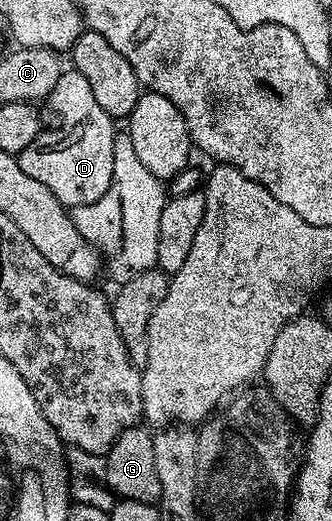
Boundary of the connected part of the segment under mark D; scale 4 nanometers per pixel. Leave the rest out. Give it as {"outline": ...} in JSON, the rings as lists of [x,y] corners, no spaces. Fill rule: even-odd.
{"outline":[[[73,67],[67,68],[60,75],[60,79],[56,79],[56,87],[52,87],[48,98],[49,105],[51,111],[58,116],[58,126],[55,129],[43,128],[42,132],[36,135],[36,139],[32,139],[32,143],[28,143],[28,147],[24,147],[24,151],[17,154],[20,171],[24,171],[24,175],[30,176],[31,179],[44,183],[44,187],[48,187],[48,191],[56,195],[61,205],[73,207],[96,203],[96,199],[100,199],[100,195],[108,191],[108,183],[112,183],[114,138],[116,136],[115,118],[110,117],[108,111],[100,107],[100,103],[96,103],[88,79],[84,79],[84,75],[77,73]]]}

